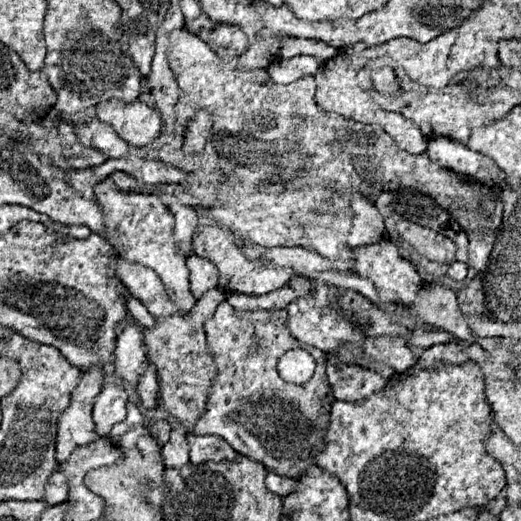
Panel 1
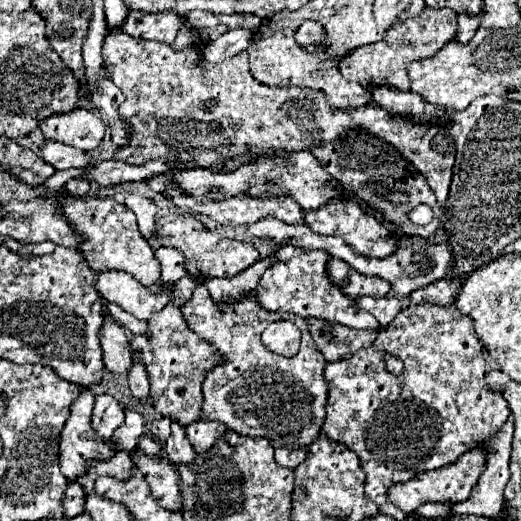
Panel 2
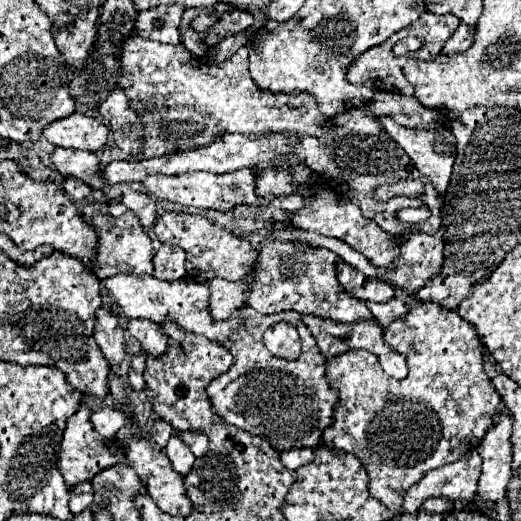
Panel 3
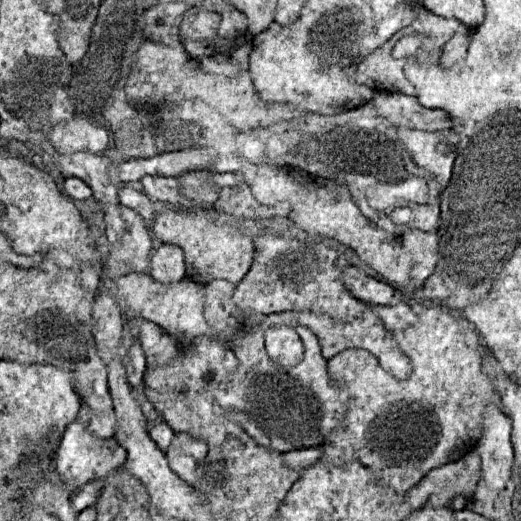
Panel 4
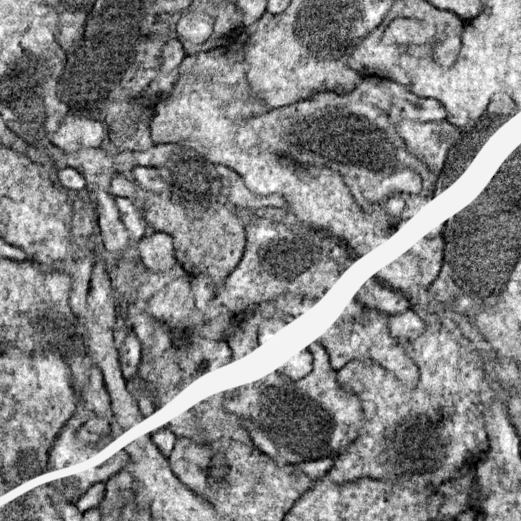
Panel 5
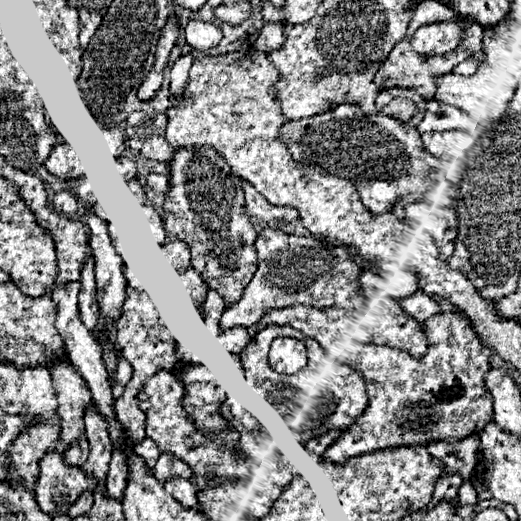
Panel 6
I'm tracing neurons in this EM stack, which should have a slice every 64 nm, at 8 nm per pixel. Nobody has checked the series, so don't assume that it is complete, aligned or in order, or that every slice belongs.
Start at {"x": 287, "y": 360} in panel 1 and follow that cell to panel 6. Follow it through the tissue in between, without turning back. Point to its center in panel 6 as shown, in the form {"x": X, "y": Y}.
{"x": 286, "y": 355}

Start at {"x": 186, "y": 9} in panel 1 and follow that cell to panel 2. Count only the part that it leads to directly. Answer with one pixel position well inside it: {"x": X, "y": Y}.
{"x": 116, "y": 11}

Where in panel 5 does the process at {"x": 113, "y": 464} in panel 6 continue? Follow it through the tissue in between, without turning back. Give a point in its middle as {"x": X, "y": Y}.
{"x": 119, "y": 488}

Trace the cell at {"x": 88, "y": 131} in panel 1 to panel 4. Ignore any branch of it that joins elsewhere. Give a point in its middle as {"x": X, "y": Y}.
{"x": 95, "y": 169}

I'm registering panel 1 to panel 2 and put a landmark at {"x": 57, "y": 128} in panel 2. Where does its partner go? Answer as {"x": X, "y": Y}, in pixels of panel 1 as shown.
{"x": 114, "y": 118}

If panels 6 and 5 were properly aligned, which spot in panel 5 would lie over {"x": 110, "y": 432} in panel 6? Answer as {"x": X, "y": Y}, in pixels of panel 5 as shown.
{"x": 119, "y": 416}

